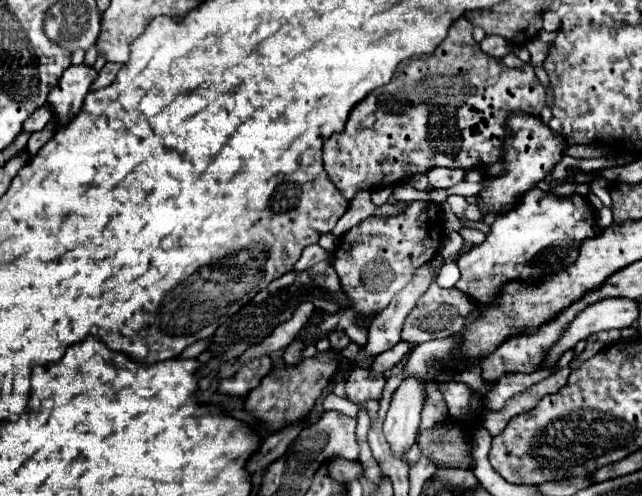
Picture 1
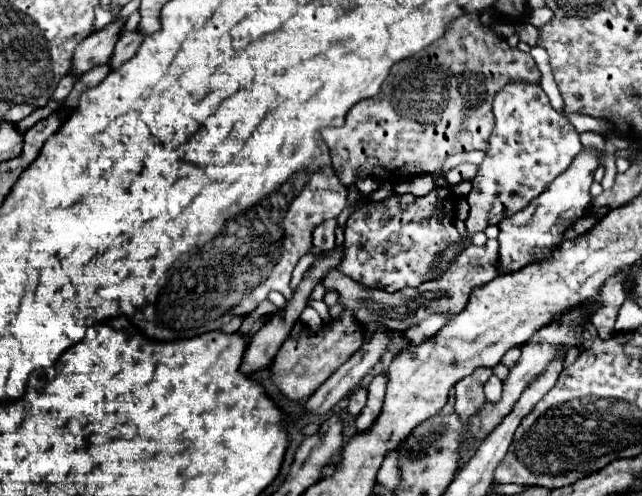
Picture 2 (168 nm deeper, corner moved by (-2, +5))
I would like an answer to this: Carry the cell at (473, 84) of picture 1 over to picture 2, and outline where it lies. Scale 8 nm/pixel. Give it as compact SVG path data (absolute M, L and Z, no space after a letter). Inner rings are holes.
M464 14L454 20L446 34L426 52L392 66L388 82L376 98L366 98L352 106L340 128L324 128L322 138L330 148L332 168L344 186L352 186L364 176L398 184L398 178L436 172L444 160L458 152L488 150L488 138L494 130L492 98L508 82L540 82L540 70L530 54L510 48L488 26L482 26L478 14Z

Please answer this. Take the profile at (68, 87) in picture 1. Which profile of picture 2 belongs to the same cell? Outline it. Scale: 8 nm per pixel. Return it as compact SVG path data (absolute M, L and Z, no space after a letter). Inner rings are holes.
M108 24L104 26L100 32L90 34L88 38L84 38L84 42L78 44L74 58L72 58L72 74L80 76L84 72L88 72L90 68L102 66L110 60L114 44L120 38L120 28L122 24Z

